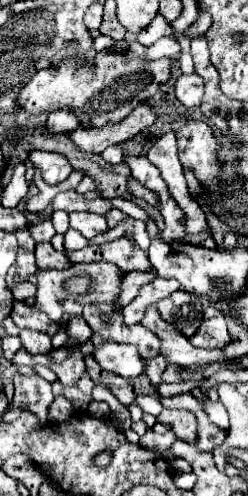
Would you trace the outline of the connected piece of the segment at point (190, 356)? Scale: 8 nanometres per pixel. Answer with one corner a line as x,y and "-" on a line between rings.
150,305
146,309
142,325
148,327
154,335
160,337
160,341
162,341
160,353
168,355
170,363
176,361
182,367
196,367
196,365
202,365
202,363
216,363
218,359
224,359
222,349
208,351
208,349
192,347
192,343
184,335
180,335
180,331
176,331
170,323
166,323
160,317
160,313
156,311
154,305

